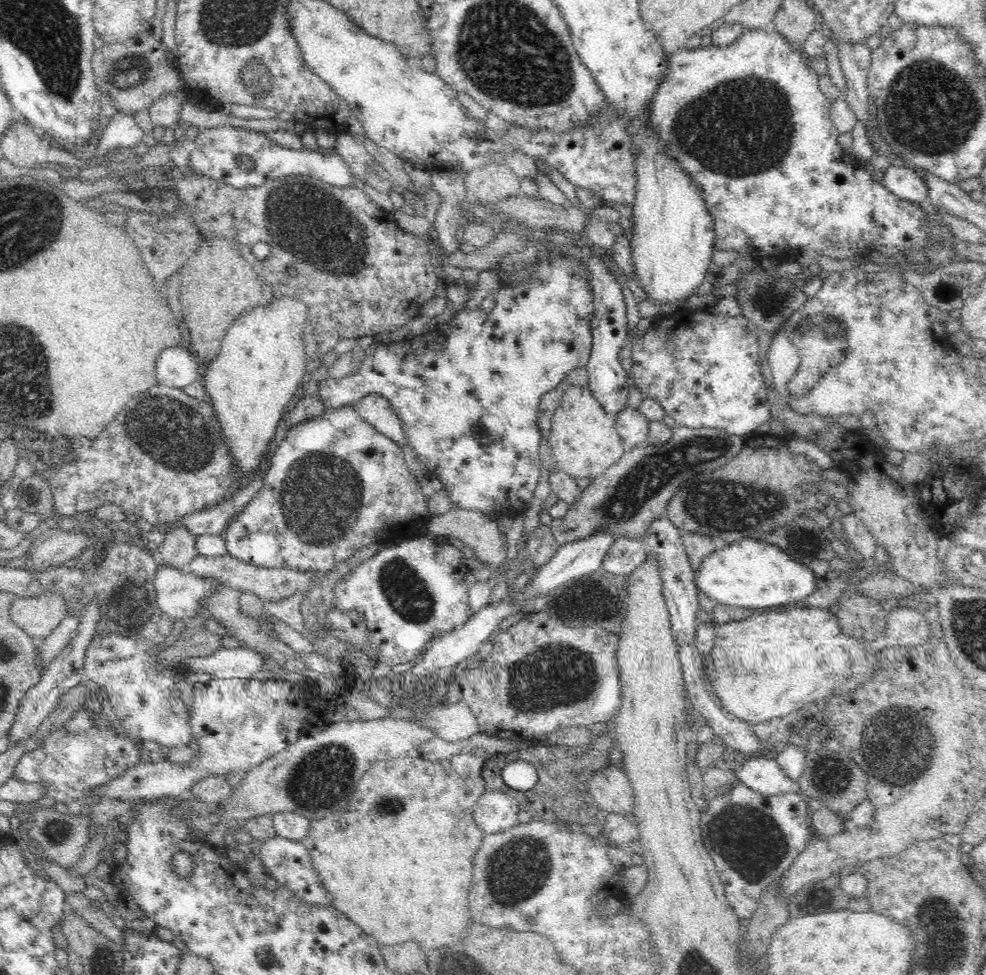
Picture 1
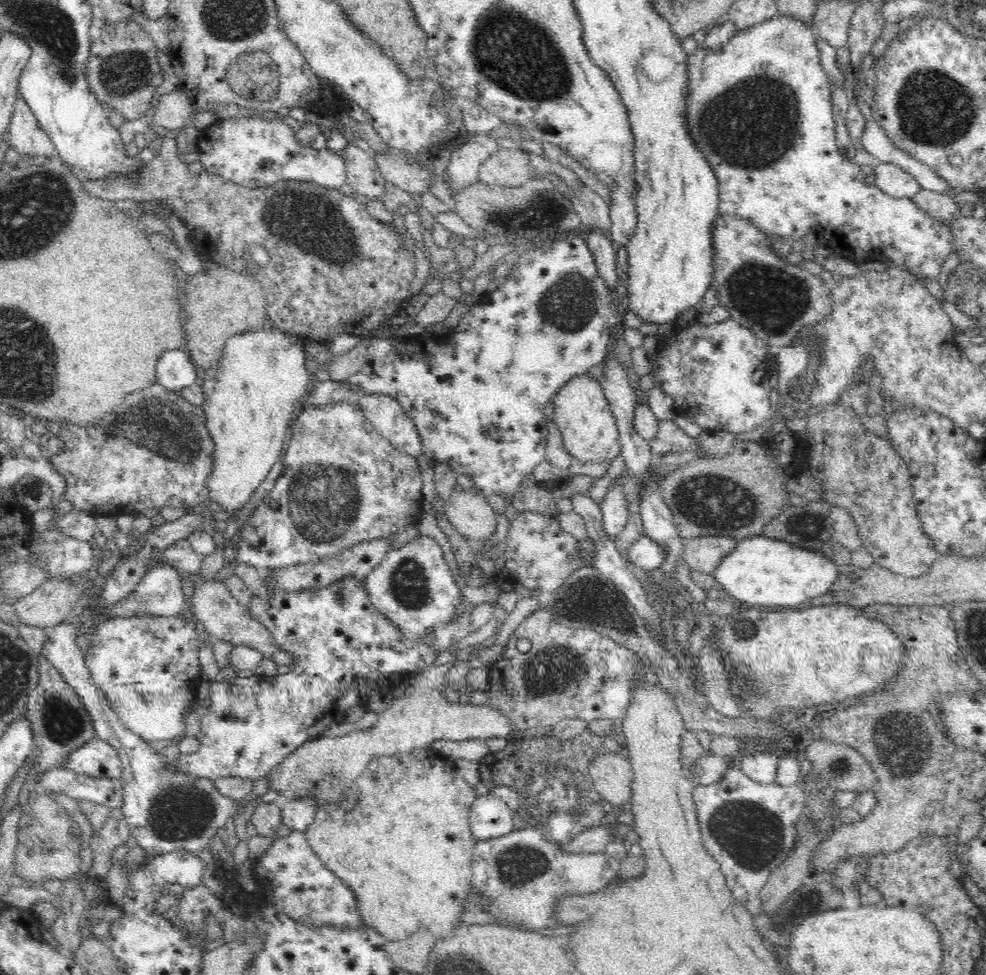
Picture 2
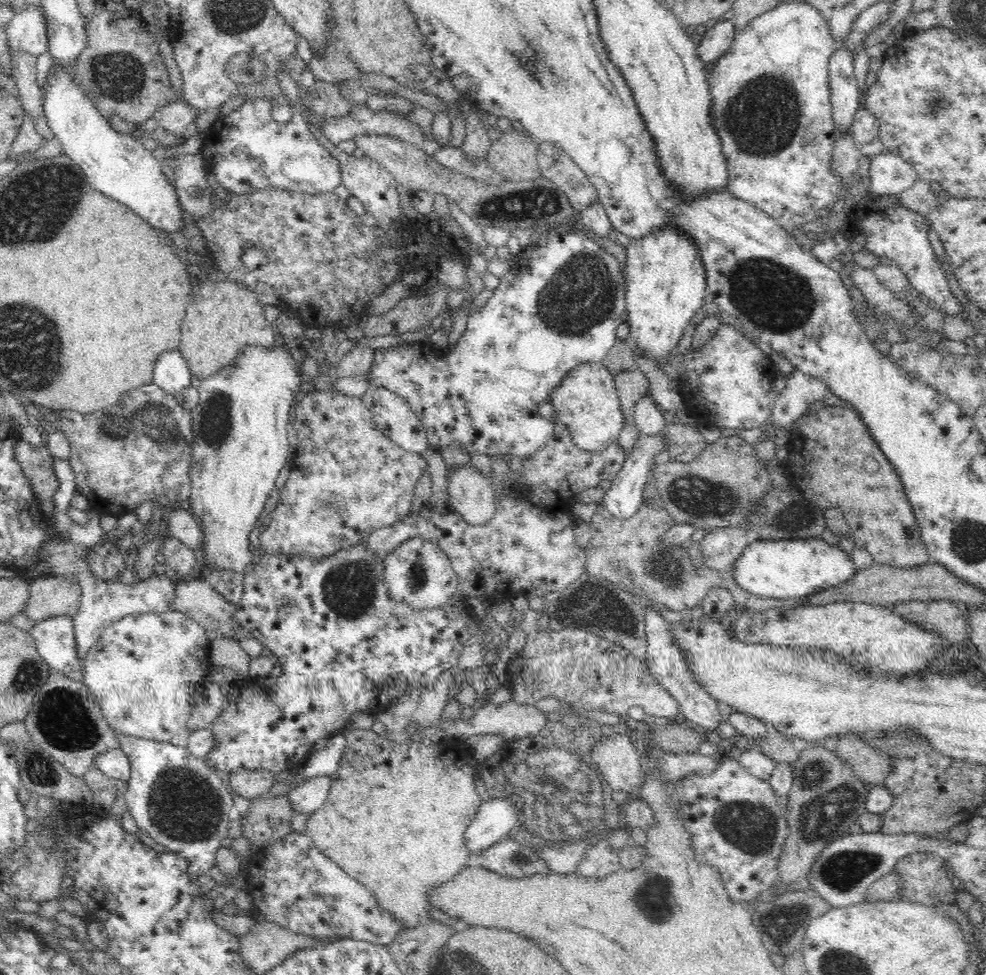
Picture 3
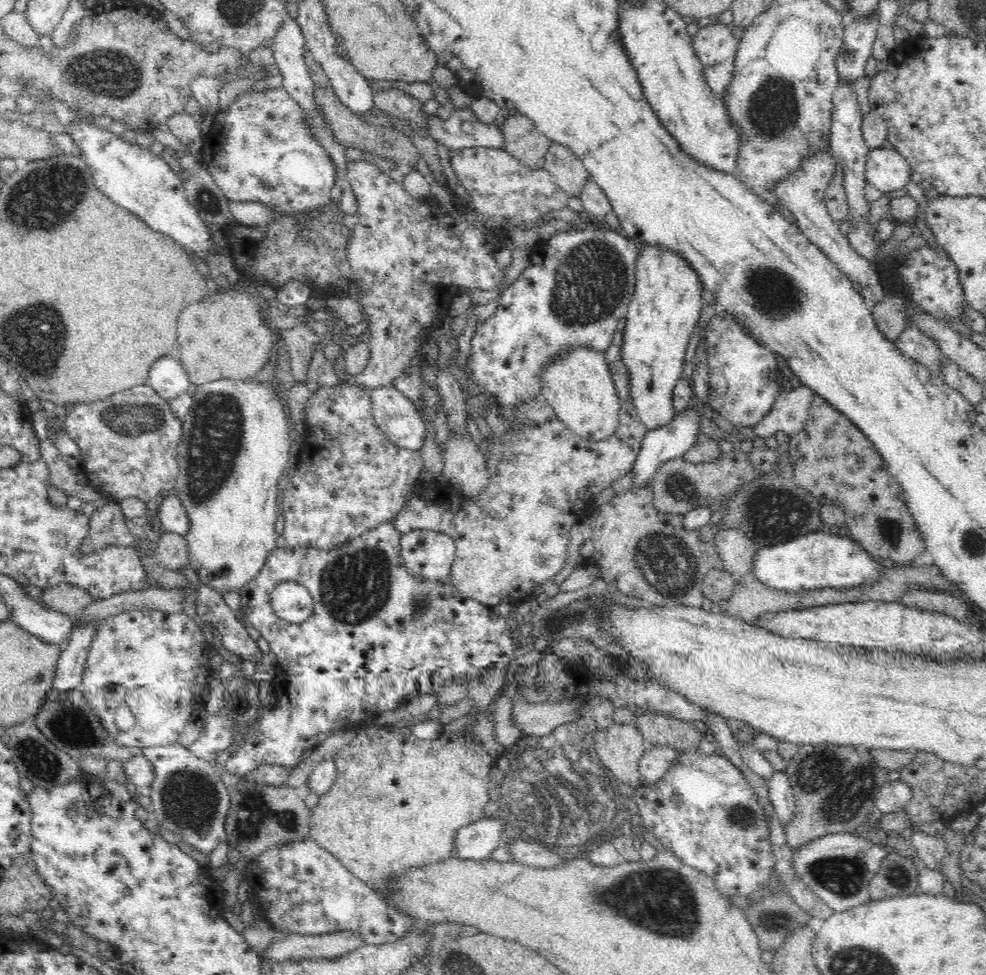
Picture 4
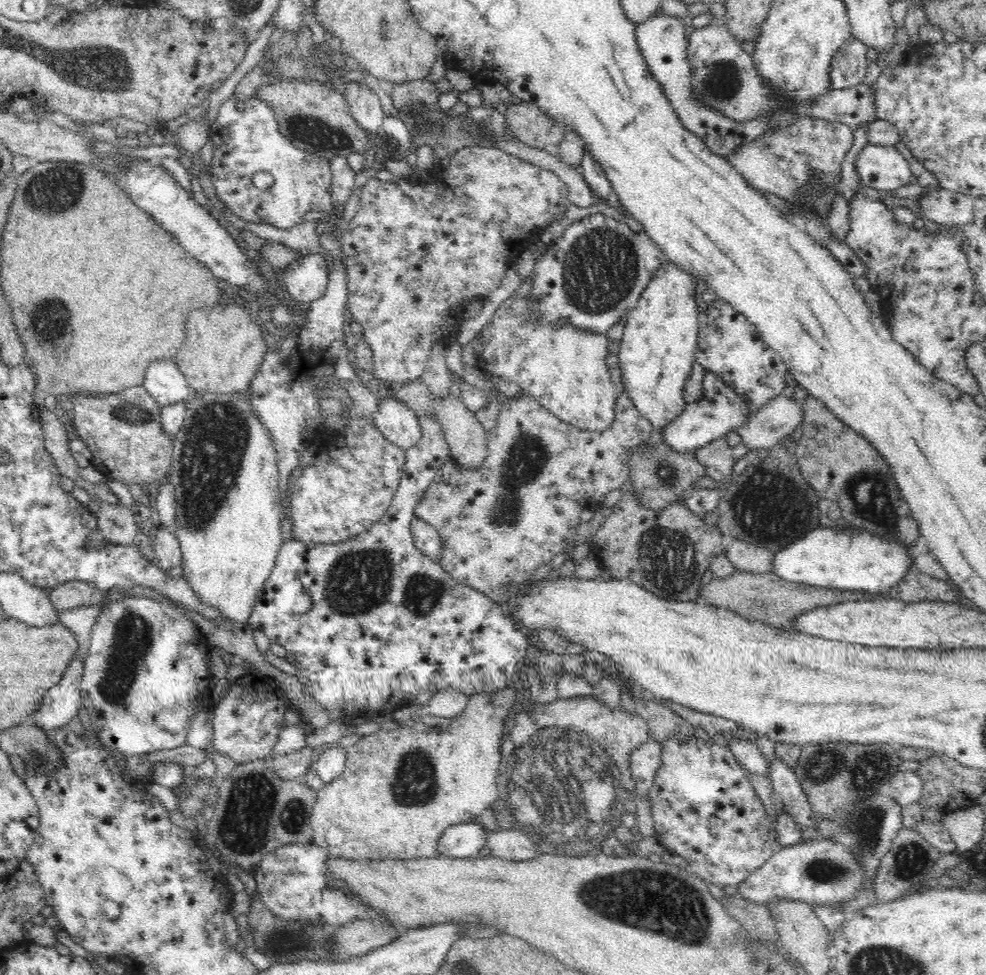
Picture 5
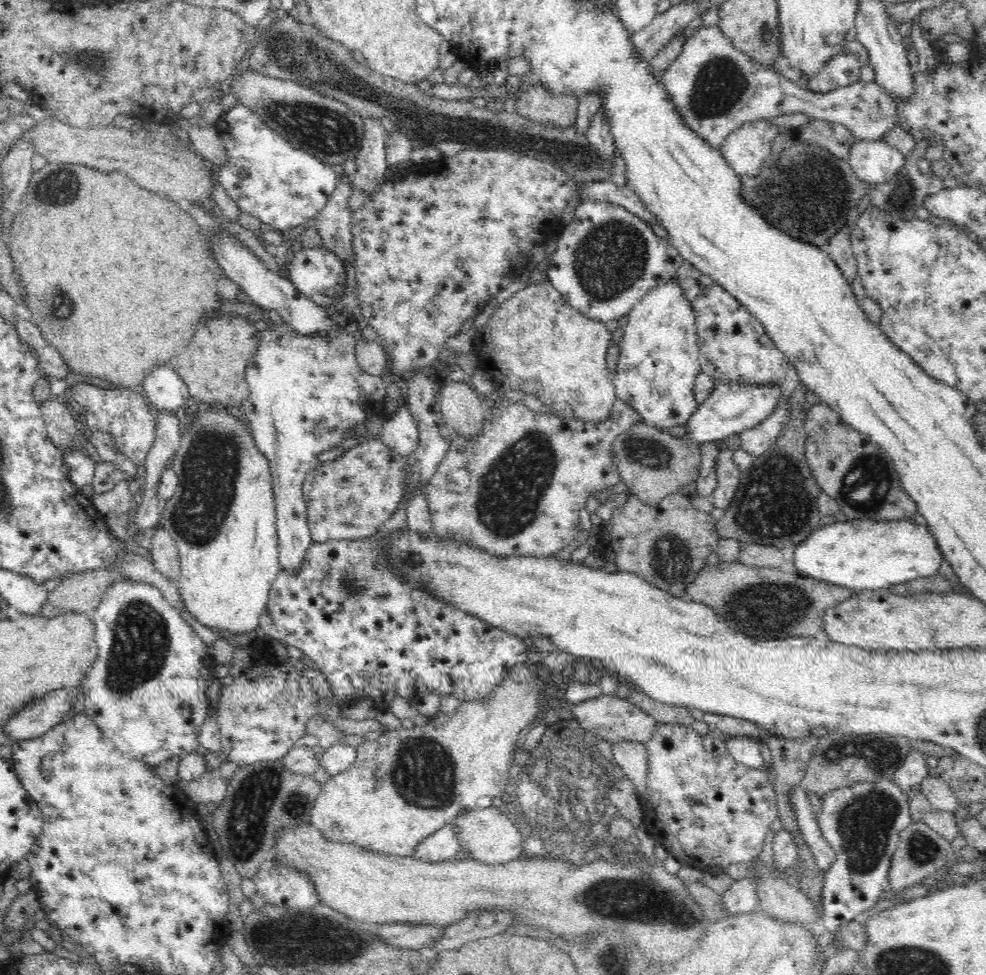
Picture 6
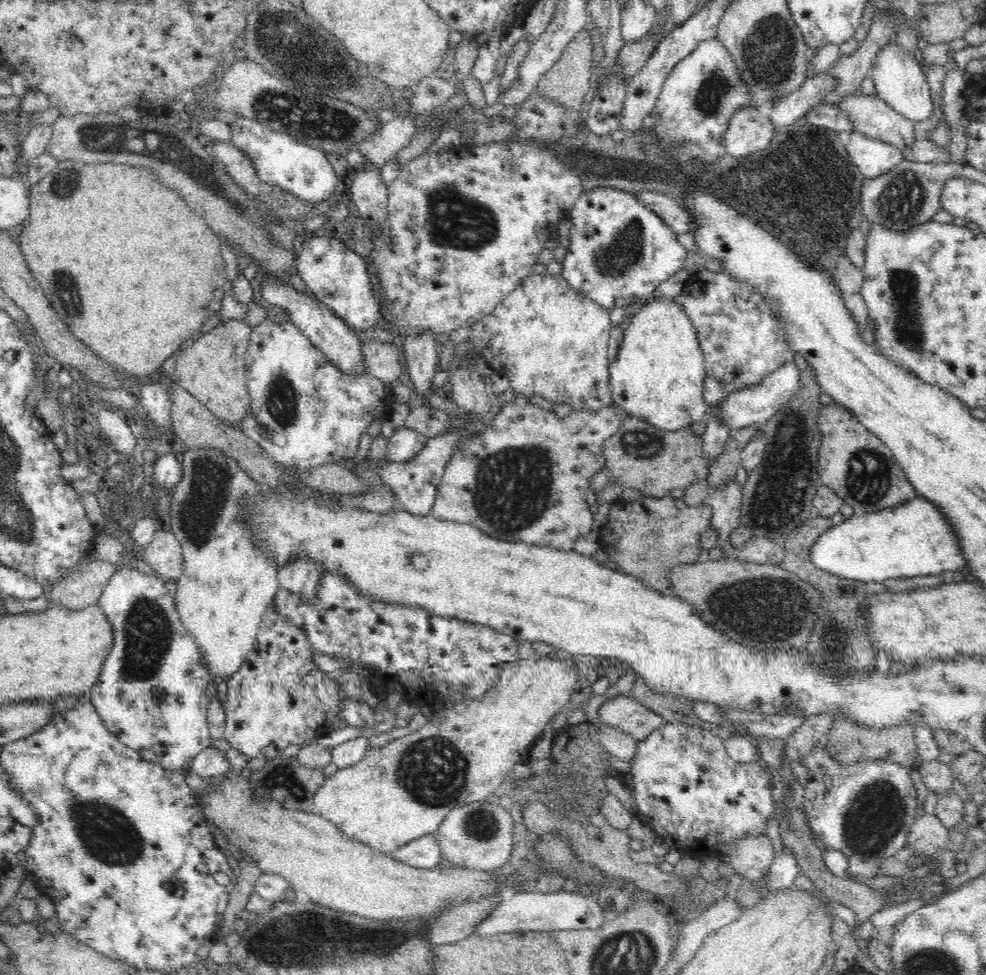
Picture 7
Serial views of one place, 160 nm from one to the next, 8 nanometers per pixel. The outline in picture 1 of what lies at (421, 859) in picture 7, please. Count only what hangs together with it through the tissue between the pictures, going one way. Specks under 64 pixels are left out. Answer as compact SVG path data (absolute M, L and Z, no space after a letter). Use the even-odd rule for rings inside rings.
M485 791L474 808L474 820L486 833L503 831L522 820L516 797L502 791Z

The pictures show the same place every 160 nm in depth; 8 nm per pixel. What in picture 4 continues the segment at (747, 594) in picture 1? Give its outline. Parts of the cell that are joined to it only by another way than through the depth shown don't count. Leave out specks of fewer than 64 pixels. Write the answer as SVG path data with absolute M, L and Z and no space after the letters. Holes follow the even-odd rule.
M820 530L792 542L759 548L754 558L751 577L770 588L784 592L841 589L876 582L884 568L878 562L854 538Z

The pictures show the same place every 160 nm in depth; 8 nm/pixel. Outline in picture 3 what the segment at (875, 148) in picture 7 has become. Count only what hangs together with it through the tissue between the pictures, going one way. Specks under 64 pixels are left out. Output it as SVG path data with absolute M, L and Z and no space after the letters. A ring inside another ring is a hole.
M886 150L871 157L869 184L876 195L899 195L908 190L918 179L914 166L901 156Z

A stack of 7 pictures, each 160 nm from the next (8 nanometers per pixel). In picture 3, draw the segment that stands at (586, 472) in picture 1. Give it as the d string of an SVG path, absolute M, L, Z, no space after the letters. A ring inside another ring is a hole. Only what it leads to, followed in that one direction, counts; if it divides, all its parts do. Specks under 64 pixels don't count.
M603 362L576 366L554 388L549 402L553 404L558 420L570 431L574 444L586 452L600 452L619 440L624 428L622 412L614 377Z

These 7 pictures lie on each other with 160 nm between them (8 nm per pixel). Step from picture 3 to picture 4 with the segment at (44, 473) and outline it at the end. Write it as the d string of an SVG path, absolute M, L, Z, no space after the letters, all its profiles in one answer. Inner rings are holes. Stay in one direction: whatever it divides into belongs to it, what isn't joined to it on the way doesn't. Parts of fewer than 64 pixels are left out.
M50 439L39 442L41 459L47 462L50 476L50 486L64 491L68 497L76 495L82 501L92 502L96 507L102 508L108 502L102 498L102 493L98 493L90 484L82 487L78 484L78 476L75 468L72 468L60 455L58 448Z

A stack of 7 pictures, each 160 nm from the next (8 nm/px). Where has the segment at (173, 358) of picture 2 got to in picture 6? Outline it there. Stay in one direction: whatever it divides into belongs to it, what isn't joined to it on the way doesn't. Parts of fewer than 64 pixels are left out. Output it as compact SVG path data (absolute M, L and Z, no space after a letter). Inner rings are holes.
M172 363L154 370L143 380L140 388L150 407L157 411L175 411L190 398L186 383Z

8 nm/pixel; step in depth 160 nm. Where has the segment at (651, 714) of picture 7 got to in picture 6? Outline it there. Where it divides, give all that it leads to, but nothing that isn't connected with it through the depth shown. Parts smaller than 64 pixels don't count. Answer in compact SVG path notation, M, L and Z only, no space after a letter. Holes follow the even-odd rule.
M602 694L593 699L573 703L571 711L573 718L582 728L593 731L596 736L602 738L603 741L610 742L611 745L622 742L622 740L647 743L652 738L658 724L655 718L630 704L627 699L617 697L615 694Z

